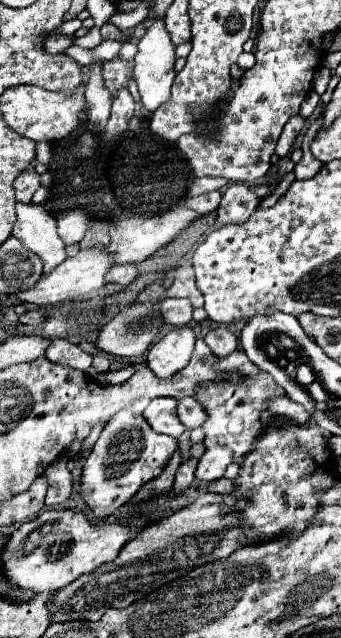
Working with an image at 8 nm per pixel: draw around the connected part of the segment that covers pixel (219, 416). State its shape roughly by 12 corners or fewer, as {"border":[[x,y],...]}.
{"border":[[245,353],[219,359],[239,381],[199,387],[205,455],[195,477],[211,483],[241,463],[263,433],[259,413],[285,391],[263,393]]}

